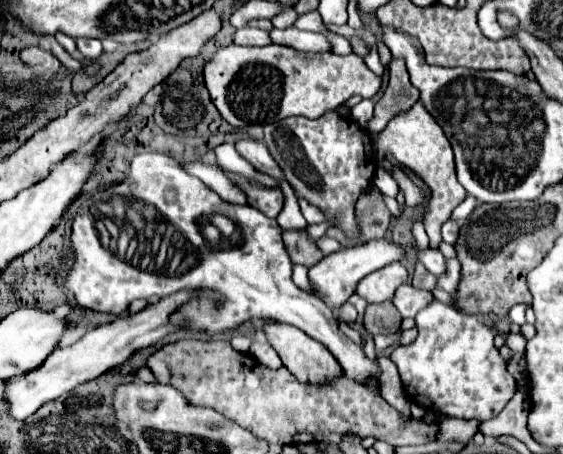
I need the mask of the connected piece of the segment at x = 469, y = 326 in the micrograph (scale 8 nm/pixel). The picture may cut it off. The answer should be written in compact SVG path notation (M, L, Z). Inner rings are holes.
M435 299L415 316L415 322L419 330L417 340L409 346L397 346L389 356L397 364L403 388L411 396L411 400L425 406L427 410L453 416L453 418L479 420L479 422L495 418L517 392L517 382L507 372L507 360L501 356L499 348L495 348L493 344L493 338L497 334L509 332L509 326L511 326L509 314L495 316L493 326L487 326L479 322L475 316L461 314L453 310L451 306Z

